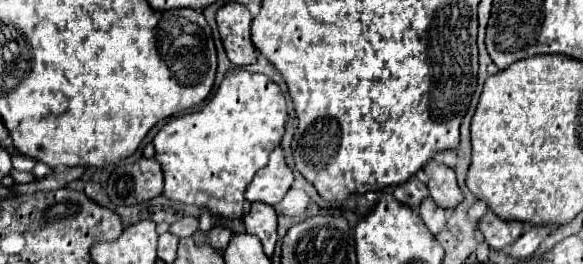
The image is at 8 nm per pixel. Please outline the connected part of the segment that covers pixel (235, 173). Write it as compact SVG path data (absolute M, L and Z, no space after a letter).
M244 68L228 70L216 94L202 106L202 110L172 118L154 136L156 146L154 158L160 162L164 170L164 182L166 182L164 194L176 202L208 206L212 216L240 218L244 208L244 190L254 178L254 174L268 164L270 152L280 144L286 120L288 120L286 100L276 82L272 82L264 74L252 74Z

